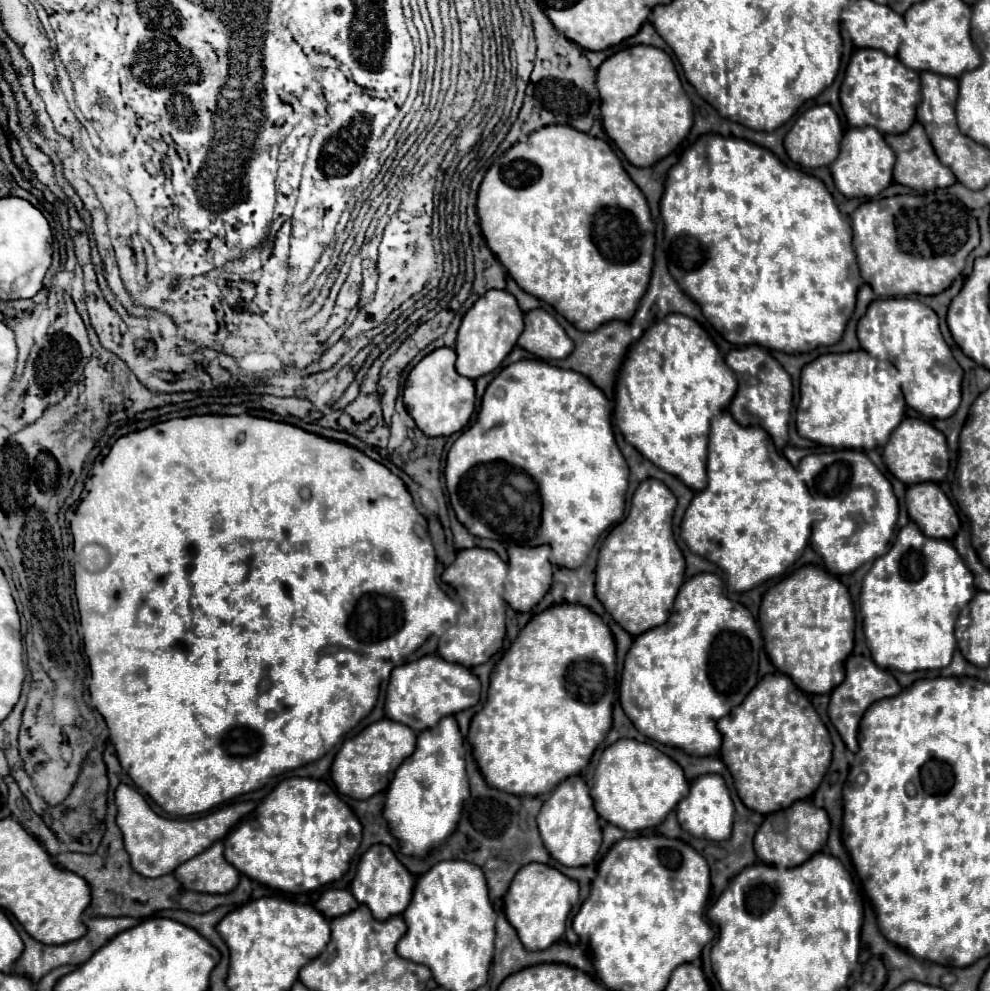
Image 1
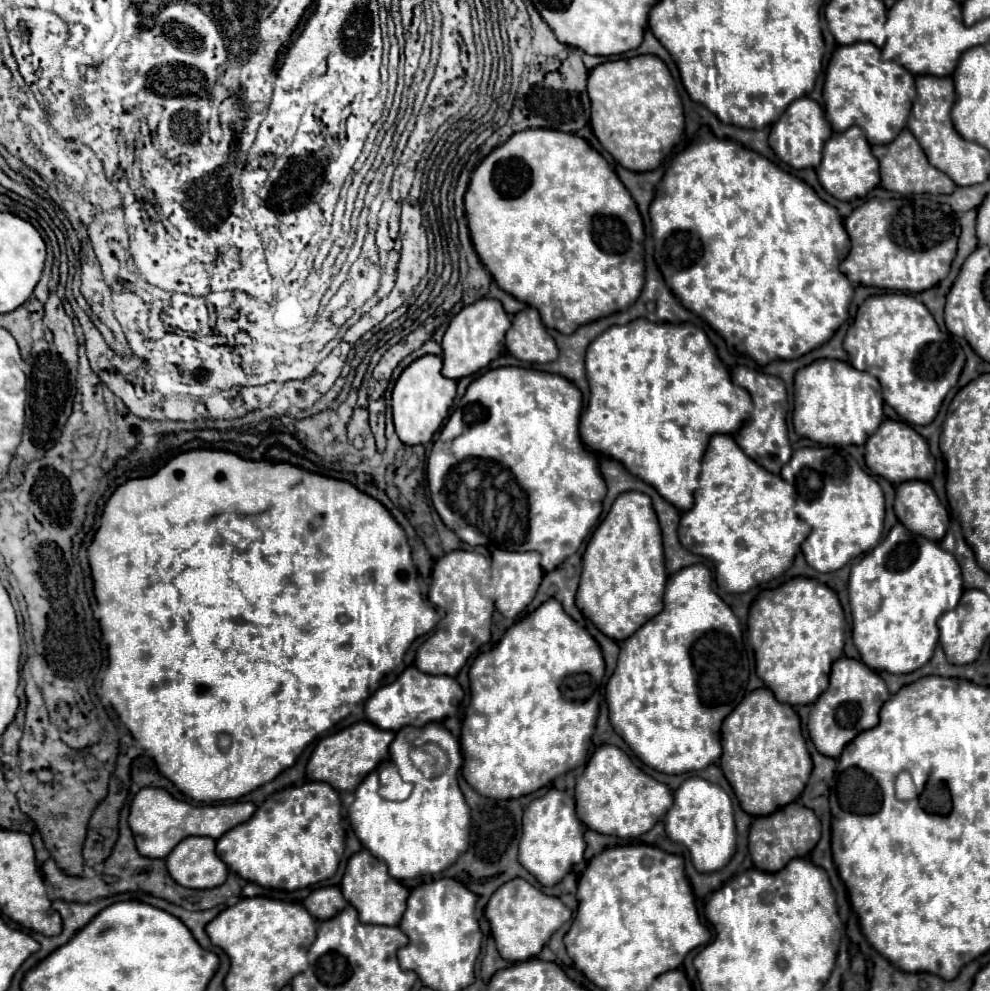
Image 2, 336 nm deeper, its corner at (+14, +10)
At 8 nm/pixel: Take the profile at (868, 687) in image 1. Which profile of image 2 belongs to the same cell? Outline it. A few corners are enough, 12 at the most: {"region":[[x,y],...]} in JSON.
{"region":[[835,660],[809,736],[837,758],[891,694],[861,660]]}

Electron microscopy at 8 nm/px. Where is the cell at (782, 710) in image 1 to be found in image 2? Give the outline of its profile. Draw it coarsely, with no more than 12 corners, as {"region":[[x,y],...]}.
{"region":[[769,688],[721,726],[743,810],[797,800],[813,768],[797,712]]}

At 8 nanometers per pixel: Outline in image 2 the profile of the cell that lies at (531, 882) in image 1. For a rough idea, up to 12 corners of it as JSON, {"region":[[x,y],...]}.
{"region":[[515,878],[485,916],[499,954],[541,952],[571,908]]}

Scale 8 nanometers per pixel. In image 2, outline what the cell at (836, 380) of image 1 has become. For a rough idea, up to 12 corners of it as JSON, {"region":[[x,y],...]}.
{"region":[[843,360],[795,374],[791,420],[817,444],[865,444],[879,380]]}

